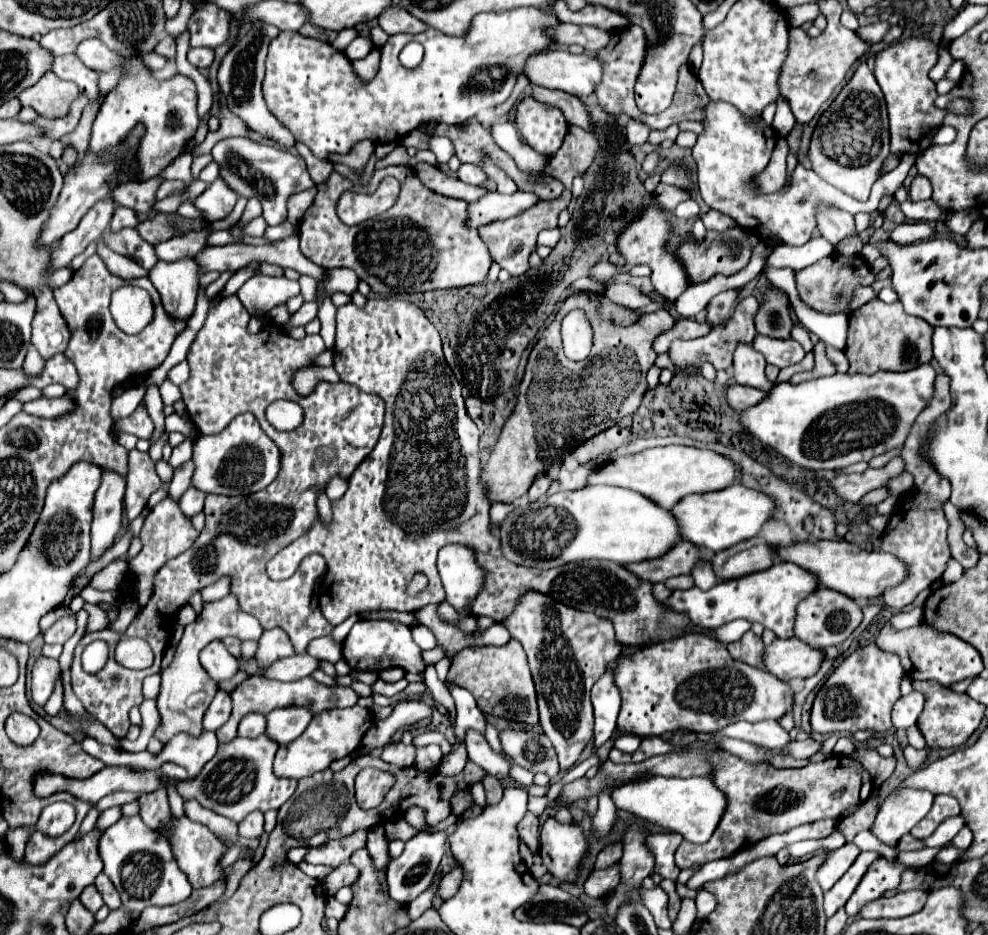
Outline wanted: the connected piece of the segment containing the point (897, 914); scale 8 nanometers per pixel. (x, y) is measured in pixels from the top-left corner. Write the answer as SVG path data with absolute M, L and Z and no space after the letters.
M909 890L897 892L891 898L877 898L861 910L863 918L905 918L923 910L927 902L927 892L923 890Z

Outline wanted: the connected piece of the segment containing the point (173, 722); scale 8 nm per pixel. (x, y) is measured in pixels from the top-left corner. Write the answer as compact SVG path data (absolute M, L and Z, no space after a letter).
M225 596L223 600L211 602L211 604L203 604L203 612L201 616L197 616L195 622L191 622L189 626L185 626L183 638L177 646L175 658L169 664L167 670L161 672L161 694L157 698L157 708L161 714L161 726L155 730L155 736L165 744L173 734L177 732L189 732L189 734L201 734L201 718L207 710L207 706L211 704L215 692L217 692L217 684L213 684L213 680L209 680L207 672L203 670L201 662L199 662L199 652L217 638L225 638L225 636L235 636L239 640L259 640L261 638L261 624L257 622L257 618L239 612L237 608L237 600L233 600L233 596Z

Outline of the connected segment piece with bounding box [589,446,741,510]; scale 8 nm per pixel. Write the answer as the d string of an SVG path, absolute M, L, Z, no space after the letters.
M689 446L649 448L639 454L621 456L615 462L609 462L597 468L589 478L589 484L609 484L609 486L635 490L663 504L663 508L667 510L673 508L681 498L689 494L717 492L737 482L741 482L741 466L735 460L727 456L719 456L713 450L701 450L701 448L689 448Z

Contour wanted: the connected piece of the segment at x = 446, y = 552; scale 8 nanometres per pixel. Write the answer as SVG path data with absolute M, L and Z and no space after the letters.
M449 544L439 550L437 570L445 588L445 600L459 616L471 616L471 602L483 590L487 572L479 566L475 550L463 544Z

